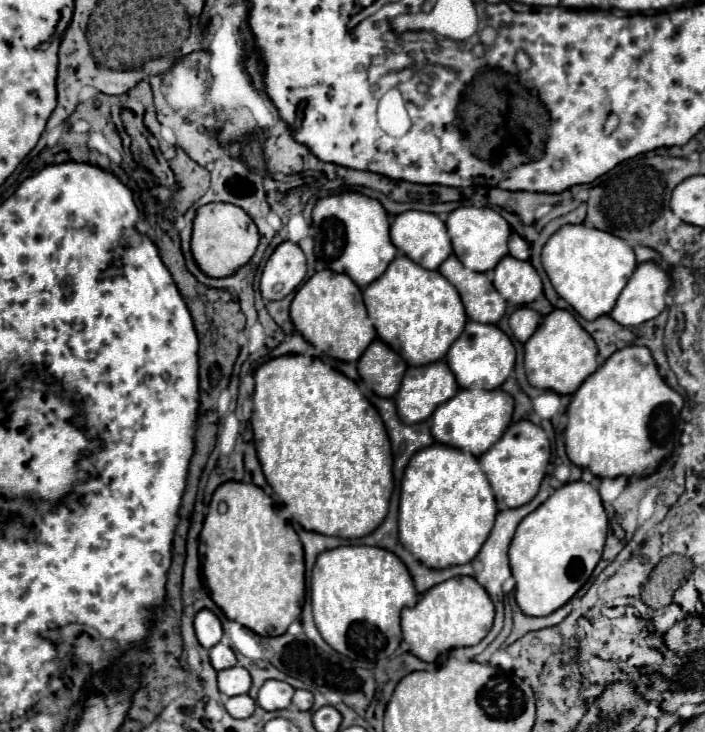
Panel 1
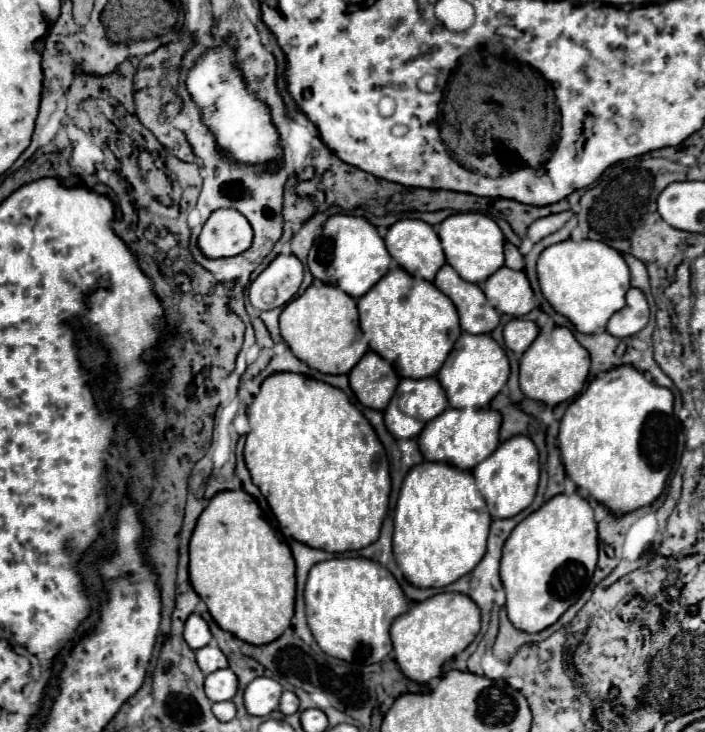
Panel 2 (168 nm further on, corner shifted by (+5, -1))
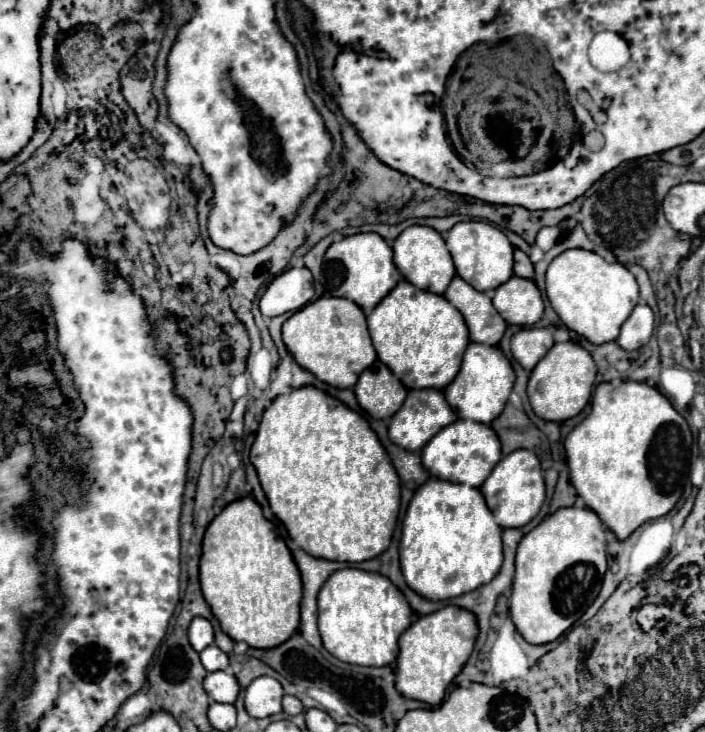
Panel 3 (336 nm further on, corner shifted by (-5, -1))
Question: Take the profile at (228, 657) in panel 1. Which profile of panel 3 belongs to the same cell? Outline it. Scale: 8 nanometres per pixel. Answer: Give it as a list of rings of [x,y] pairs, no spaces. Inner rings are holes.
[[[209,645],[201,651],[201,663],[207,671],[219,671],[229,667],[229,657],[217,645]]]

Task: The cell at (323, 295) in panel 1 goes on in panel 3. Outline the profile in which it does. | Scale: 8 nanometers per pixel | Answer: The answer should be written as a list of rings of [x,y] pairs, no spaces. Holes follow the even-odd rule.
[[[319,297],[295,311],[283,323],[283,341],[303,369],[335,387],[353,387],[359,375],[377,359],[363,309],[343,297]]]

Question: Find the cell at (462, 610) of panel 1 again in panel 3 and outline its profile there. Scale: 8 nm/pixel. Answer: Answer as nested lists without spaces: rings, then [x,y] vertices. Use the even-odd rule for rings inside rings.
[[[447,605],[447,607],[443,607],[431,615],[421,615],[419,619],[415,619],[411,623],[411,627],[407,631],[403,631],[403,635],[399,637],[401,653],[399,653],[397,667],[395,667],[395,671],[397,671],[397,683],[395,685],[397,685],[399,693],[403,693],[405,697],[411,697],[411,699],[425,701],[429,705],[439,705],[445,697],[447,685],[455,679],[455,675],[467,663],[477,635],[479,635],[479,625],[475,623],[475,615],[471,615],[471,611],[467,611],[463,607]]]

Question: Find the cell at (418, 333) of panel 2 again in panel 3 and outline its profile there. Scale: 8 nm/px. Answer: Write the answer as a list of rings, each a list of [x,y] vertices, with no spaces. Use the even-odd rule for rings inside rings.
[[[405,279],[369,311],[367,325],[379,361],[385,363],[407,389],[439,387],[439,391],[443,391],[457,375],[463,351],[469,343],[463,315],[459,315],[443,295],[423,291]]]

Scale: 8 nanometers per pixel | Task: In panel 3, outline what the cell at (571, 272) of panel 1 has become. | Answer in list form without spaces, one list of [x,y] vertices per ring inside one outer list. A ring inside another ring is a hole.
[[[567,249],[557,255],[547,269],[547,297],[569,329],[601,345],[619,337],[623,321],[639,301],[639,285],[623,263],[607,261],[599,253],[587,249]]]

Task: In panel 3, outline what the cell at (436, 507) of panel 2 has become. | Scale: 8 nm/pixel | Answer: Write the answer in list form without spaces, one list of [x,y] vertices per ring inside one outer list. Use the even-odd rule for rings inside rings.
[[[427,479],[415,491],[401,529],[401,571],[407,585],[425,599],[441,601],[489,583],[501,563],[501,533],[481,491],[465,483]]]

